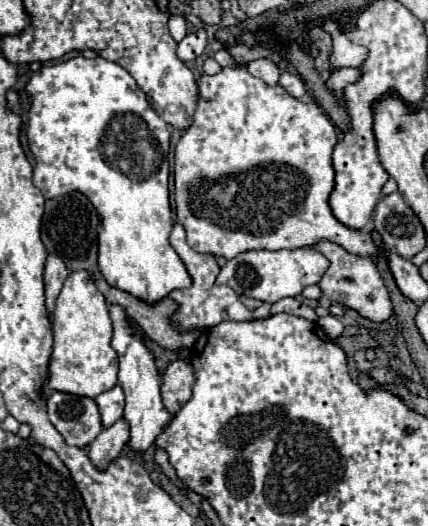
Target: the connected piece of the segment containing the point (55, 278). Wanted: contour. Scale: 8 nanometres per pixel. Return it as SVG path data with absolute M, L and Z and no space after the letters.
M50 254L46 260L46 268L44 268L44 286L46 286L44 292L46 292L48 316L52 316L52 312L54 312L56 298L60 294L60 288L62 288L66 276L68 276L68 270L66 270L64 262L56 254Z

